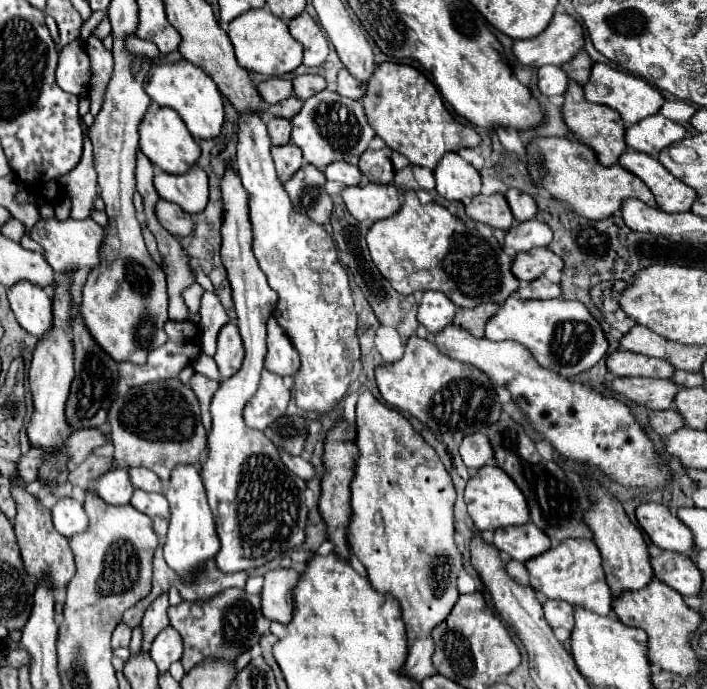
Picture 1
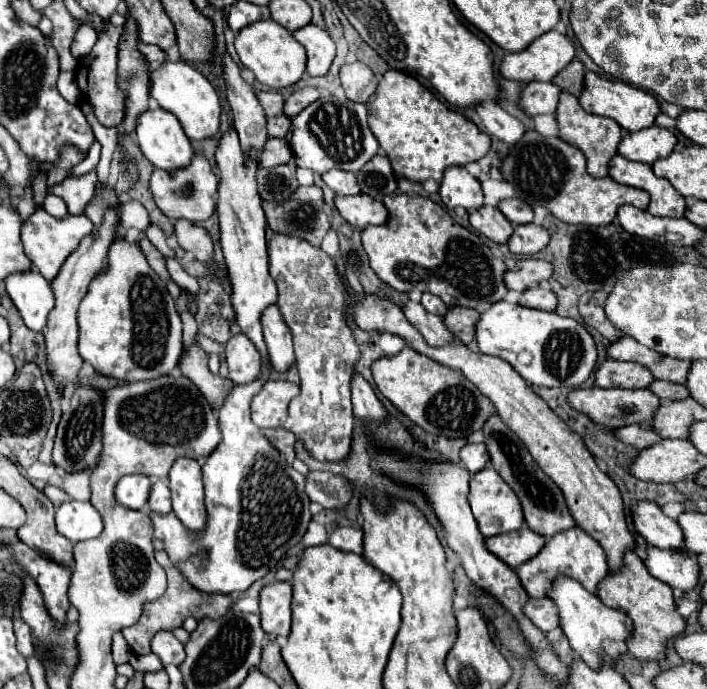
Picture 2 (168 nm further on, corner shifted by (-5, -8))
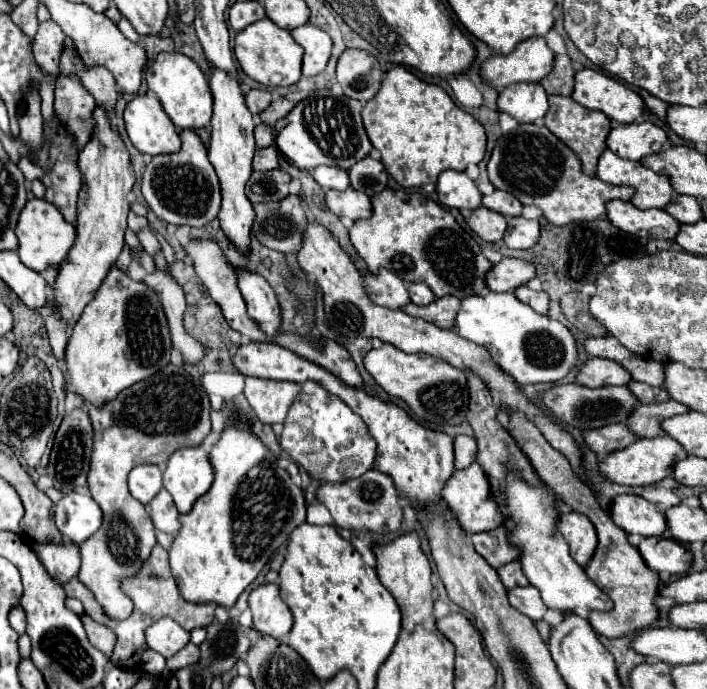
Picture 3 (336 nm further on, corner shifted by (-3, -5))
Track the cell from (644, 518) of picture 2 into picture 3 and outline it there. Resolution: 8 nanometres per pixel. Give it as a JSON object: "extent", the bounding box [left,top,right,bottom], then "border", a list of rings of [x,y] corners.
{"extent":[610,494,666,536],"border":[[[620,494],[612,500],[610,518],[628,534],[662,536],[666,530],[666,518],[654,504],[634,494]]]}

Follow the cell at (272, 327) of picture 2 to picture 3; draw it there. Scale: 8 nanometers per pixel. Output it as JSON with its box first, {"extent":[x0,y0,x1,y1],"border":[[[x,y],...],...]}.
{"extent":[238,268,280,336],"border":[[[238,268],[238,288],[242,292],[242,298],[248,306],[248,314],[260,324],[260,328],[274,336],[280,332],[280,306],[276,300],[276,294],[272,286],[266,282],[264,276]]]}

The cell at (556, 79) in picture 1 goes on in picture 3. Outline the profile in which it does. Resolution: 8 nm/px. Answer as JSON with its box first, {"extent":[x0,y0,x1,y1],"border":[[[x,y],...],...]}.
{"extent":[498,84,548,122],"border":[[[512,84],[498,94],[498,112],[510,114],[516,122],[542,122],[548,110],[548,94],[540,84]]]}

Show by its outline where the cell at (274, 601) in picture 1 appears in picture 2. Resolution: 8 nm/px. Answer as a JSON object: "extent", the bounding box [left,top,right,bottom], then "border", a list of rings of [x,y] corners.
{"extent":[260,581,292,635],"border":[[[274,581],[260,591],[260,617],[262,629],[272,635],[288,635],[290,633],[290,599],[292,585],[286,581]]]}

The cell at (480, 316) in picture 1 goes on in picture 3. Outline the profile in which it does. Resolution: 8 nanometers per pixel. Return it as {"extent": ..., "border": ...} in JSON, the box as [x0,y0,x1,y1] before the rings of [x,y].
{"extent":[404,296,460,328],"border":[[[444,296],[444,298],[436,298],[428,306],[408,304],[404,306],[404,312],[416,318],[422,318],[426,322],[432,322],[438,328],[452,328],[458,308],[460,308],[460,300],[456,296]]]}

